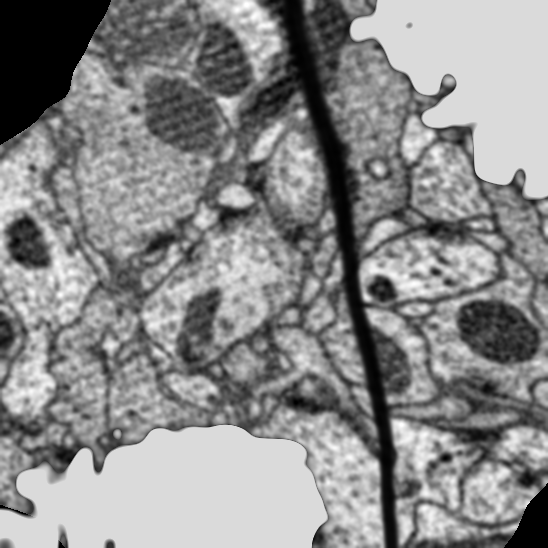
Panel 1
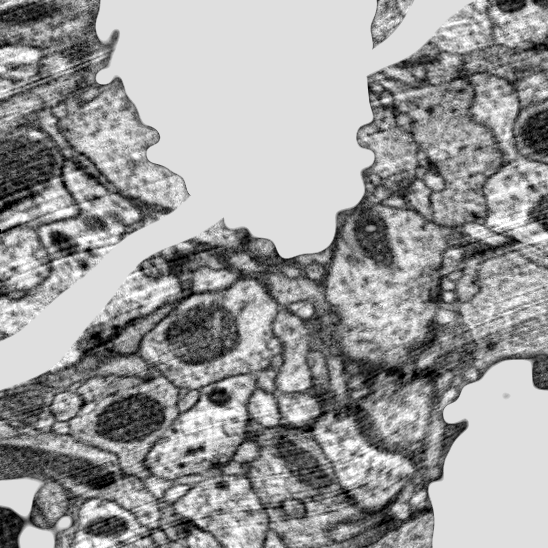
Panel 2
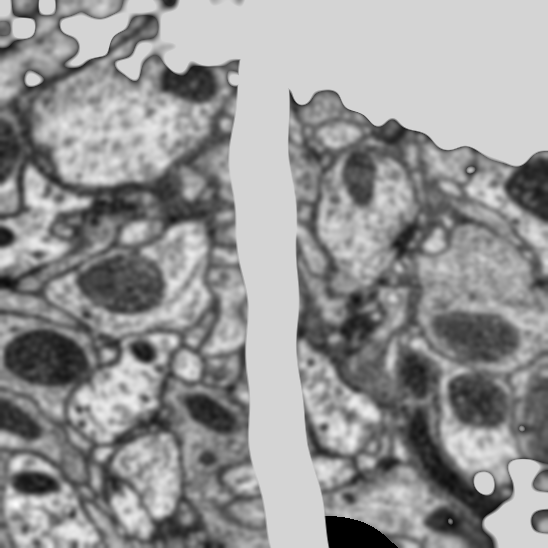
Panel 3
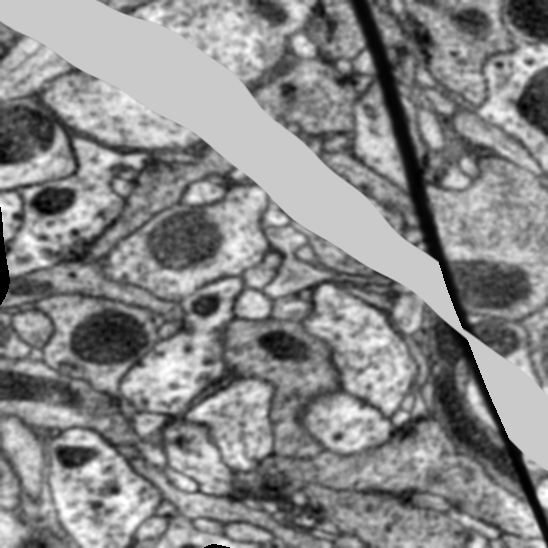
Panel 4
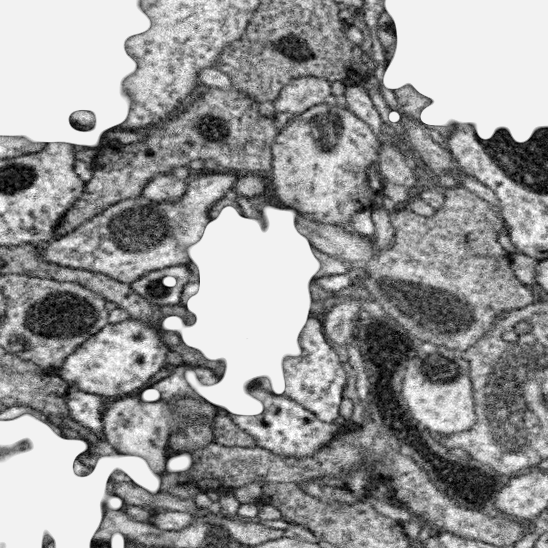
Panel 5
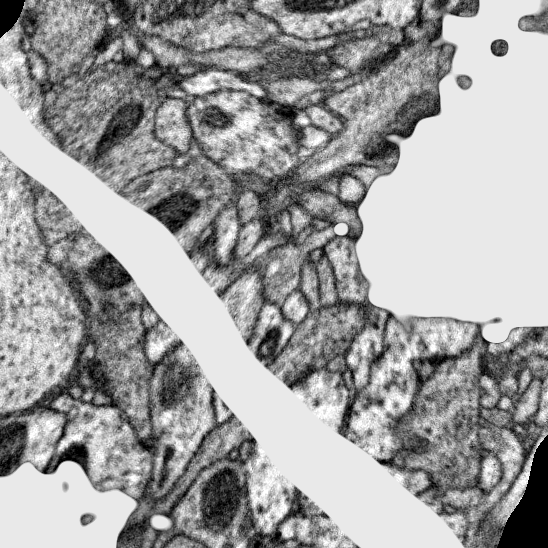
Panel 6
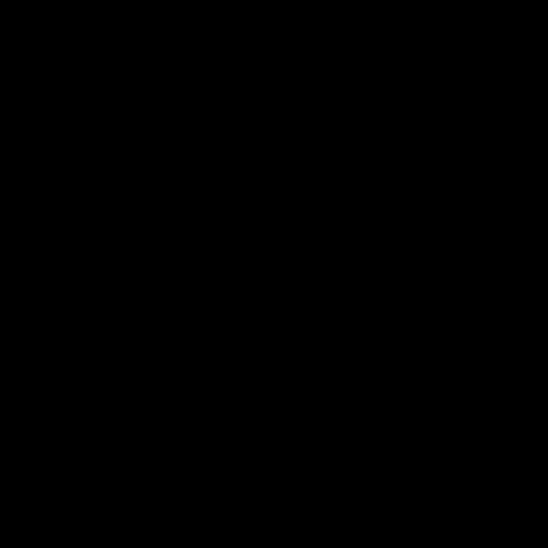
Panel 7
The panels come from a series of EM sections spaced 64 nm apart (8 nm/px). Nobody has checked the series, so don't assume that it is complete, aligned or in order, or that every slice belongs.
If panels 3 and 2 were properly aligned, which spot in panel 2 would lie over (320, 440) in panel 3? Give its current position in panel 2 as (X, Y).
(346, 500)

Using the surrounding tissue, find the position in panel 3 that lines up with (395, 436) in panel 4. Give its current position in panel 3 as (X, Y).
(365, 481)

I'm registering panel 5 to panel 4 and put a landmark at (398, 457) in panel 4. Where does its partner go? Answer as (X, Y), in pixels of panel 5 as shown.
(340, 453)

